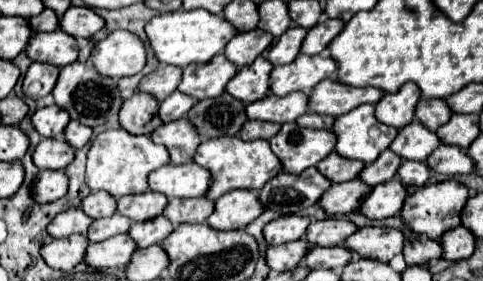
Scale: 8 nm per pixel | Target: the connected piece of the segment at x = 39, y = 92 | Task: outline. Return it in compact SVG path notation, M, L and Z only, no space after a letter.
M33 62L25 74L23 80L23 92L25 96L39 100L43 96L47 96L53 86L57 84L59 78L59 68L53 64L41 64L41 62Z

